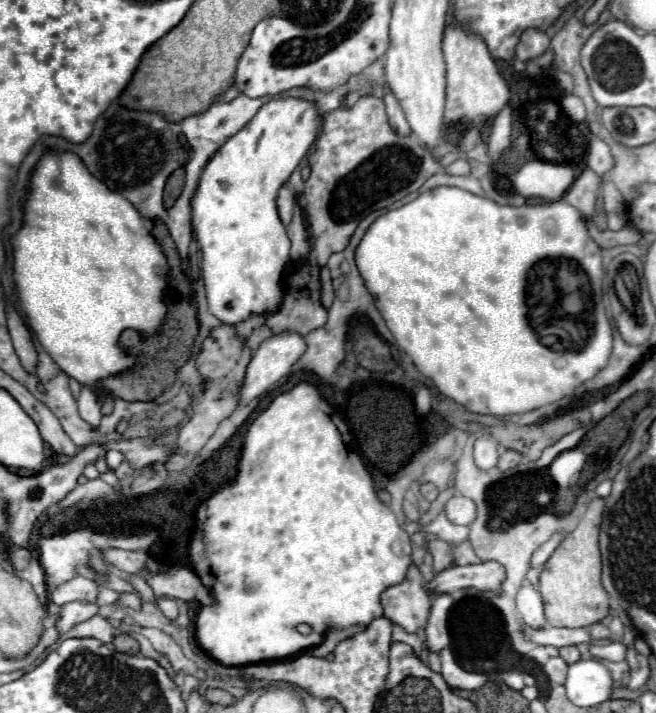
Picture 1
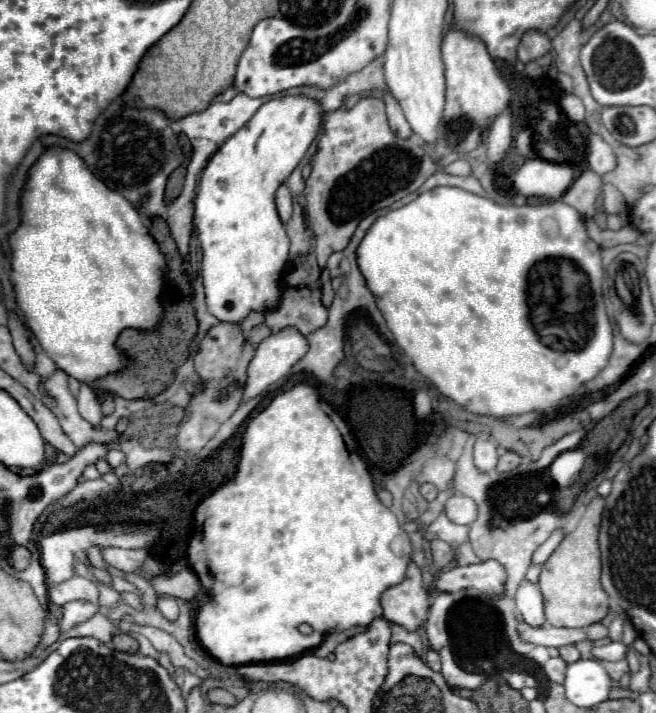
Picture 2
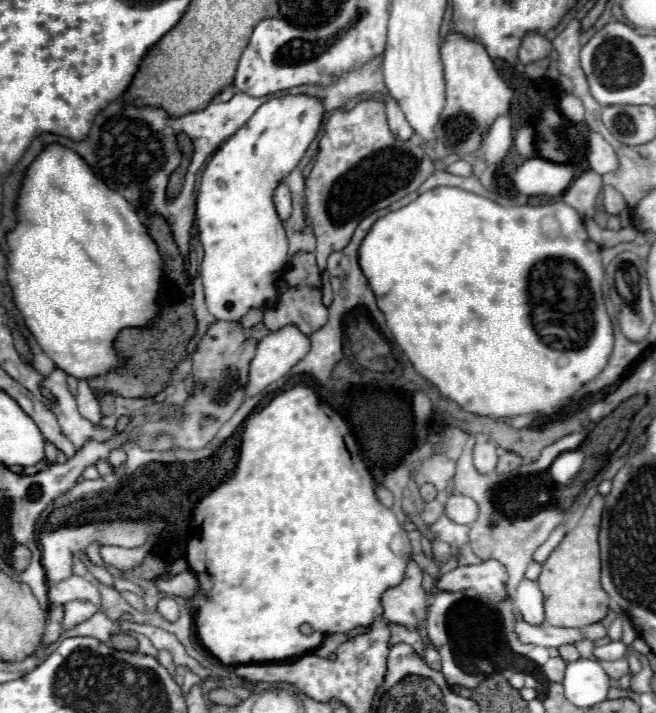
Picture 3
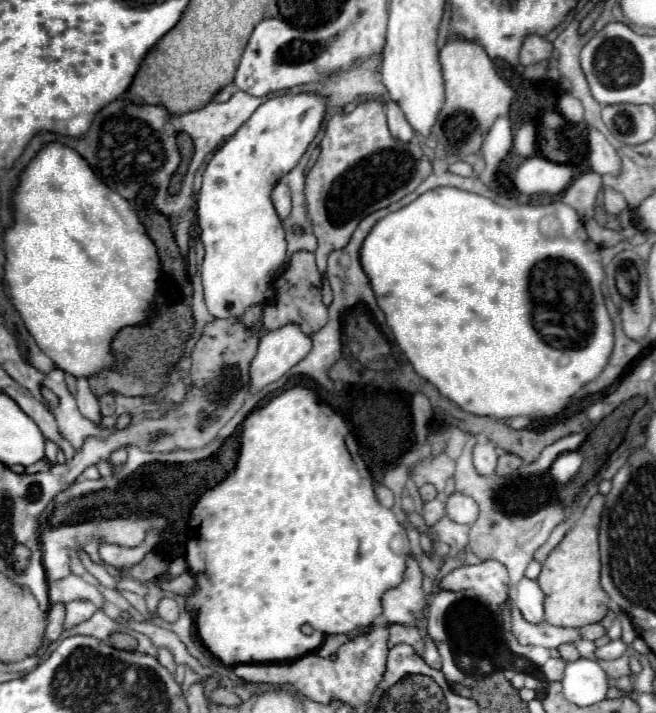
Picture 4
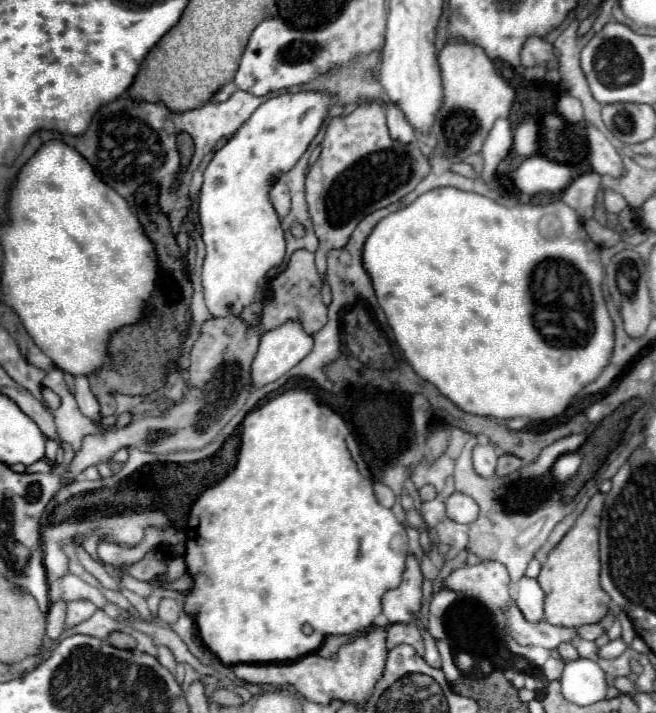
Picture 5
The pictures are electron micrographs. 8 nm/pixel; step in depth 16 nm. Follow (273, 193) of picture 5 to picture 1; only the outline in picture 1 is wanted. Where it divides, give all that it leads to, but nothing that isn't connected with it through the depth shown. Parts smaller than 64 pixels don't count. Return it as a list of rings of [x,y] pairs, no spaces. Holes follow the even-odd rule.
[[[284,184],[278,192],[278,198],[276,198],[276,204],[278,204],[278,214],[280,214],[280,220],[284,224],[288,224],[292,220],[292,210],[294,210],[294,196],[292,196],[292,190]]]

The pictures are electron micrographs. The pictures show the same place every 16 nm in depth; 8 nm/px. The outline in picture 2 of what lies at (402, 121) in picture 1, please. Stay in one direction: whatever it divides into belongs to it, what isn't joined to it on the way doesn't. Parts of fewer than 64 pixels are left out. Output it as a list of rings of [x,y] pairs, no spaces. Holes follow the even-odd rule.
[[[390,94],[384,96],[384,104],[386,104],[386,114],[388,114],[388,124],[392,128],[392,132],[400,138],[410,138],[412,136],[412,128],[408,124],[408,120],[404,118],[404,112],[400,108],[400,104],[396,100],[392,100]]]

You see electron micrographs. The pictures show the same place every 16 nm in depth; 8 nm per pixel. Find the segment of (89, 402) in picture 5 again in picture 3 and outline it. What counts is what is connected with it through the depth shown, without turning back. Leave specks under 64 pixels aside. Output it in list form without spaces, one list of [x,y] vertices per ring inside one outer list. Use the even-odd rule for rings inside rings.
[[[78,380],[76,400],[78,400],[78,410],[80,410],[80,414],[82,414],[84,418],[88,418],[92,424],[100,424],[100,418],[102,418],[100,402],[98,402],[96,394],[90,390],[90,386],[88,386],[86,380]]]

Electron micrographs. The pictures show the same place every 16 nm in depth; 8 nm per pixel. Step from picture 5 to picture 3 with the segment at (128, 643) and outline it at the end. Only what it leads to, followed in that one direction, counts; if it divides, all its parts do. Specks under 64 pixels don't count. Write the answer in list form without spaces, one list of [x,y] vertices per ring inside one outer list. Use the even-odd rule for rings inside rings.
[[[118,632],[118,634],[112,634],[112,638],[110,638],[110,646],[114,646],[116,650],[134,652],[134,650],[138,648],[138,642],[136,642],[136,638],[132,638],[130,634],[126,634],[126,632]]]

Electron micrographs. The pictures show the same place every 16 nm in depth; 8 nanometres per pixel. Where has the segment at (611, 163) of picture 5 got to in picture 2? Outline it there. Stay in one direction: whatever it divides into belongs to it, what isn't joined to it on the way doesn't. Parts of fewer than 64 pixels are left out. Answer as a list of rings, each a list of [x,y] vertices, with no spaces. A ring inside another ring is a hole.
[[[598,134],[590,136],[590,152],[588,152],[588,166],[596,174],[606,174],[616,168],[616,156],[612,152],[612,146]]]

